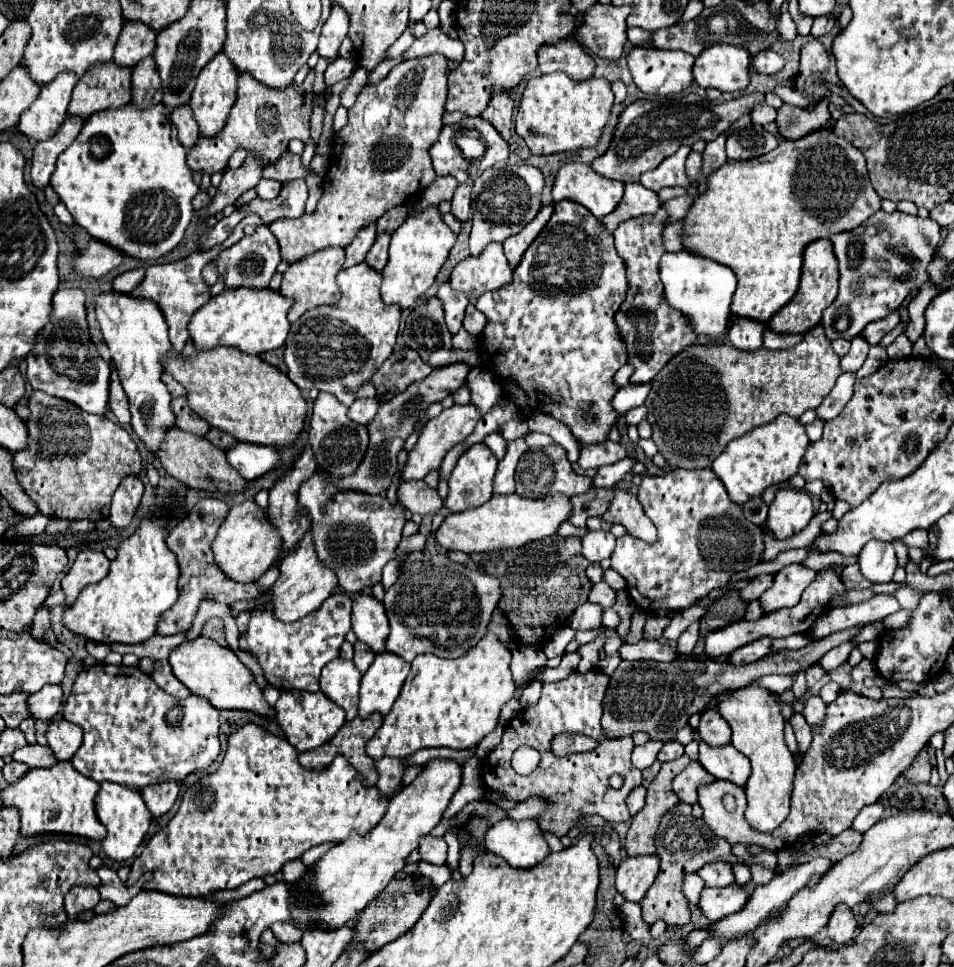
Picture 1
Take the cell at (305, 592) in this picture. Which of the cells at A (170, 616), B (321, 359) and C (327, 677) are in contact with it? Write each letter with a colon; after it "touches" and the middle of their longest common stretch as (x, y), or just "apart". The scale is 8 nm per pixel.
A: touches (245, 599)
B: apart
C: apart

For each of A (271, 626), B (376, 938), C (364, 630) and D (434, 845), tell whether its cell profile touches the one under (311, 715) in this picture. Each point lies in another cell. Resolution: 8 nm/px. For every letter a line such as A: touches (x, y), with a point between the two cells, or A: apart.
A: touches (300, 689)
B: apart
C: apart
D: apart

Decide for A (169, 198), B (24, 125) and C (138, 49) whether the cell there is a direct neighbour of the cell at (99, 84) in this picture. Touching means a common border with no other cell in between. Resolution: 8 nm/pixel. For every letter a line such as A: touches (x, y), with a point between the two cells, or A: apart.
A: touches (105, 110)
B: touches (69, 98)
C: touches (120, 67)

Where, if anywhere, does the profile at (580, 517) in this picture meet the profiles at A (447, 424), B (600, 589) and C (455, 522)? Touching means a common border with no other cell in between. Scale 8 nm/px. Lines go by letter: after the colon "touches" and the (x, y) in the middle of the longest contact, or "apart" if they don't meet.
A: apart
B: apart
C: touches (571, 508)

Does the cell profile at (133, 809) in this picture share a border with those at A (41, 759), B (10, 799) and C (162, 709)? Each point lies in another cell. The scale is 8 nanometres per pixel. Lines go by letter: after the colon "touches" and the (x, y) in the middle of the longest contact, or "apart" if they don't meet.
A: apart
B: touches (97, 816)
C: touches (119, 784)

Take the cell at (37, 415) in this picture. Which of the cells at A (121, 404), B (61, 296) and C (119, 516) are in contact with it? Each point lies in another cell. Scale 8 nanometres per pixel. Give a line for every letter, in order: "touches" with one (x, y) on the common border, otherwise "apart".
A: touches (118, 423)
B: touches (71, 402)
C: touches (116, 489)

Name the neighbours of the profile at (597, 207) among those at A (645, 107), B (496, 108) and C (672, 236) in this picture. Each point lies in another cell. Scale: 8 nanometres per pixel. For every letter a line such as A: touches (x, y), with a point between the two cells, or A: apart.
A: touches (606, 176)
B: apart
C: apart

